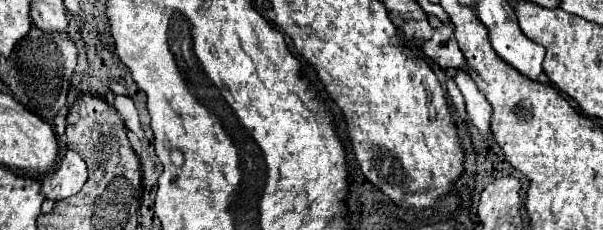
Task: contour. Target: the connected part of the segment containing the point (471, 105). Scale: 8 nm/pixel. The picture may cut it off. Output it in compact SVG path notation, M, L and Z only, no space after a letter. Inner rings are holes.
M459 70L459 74L453 78L457 88L463 92L465 96L465 106L467 106L467 114L471 118L471 122L479 128L479 132L485 138L491 138L491 128L489 128L489 120L491 120L491 106L487 102L487 98L479 92L477 84L473 82L473 78L465 72Z

